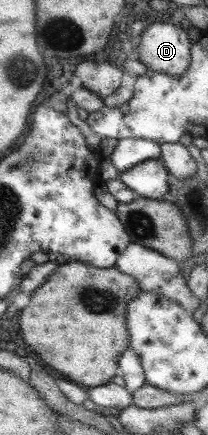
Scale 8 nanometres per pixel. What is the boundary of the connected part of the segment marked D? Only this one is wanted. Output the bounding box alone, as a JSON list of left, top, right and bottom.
[136,19,191,76]

